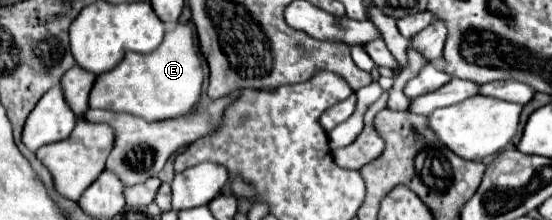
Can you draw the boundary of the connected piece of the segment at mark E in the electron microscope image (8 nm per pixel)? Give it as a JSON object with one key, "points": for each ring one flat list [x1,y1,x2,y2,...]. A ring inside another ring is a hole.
{"points":[[178,23,166,33,162,45,154,53,126,53,126,57,114,69,110,69,110,73,98,75,90,93,90,109,132,113,146,121,172,119,190,113,200,99,202,83,204,69,195,35,188,25]]}

